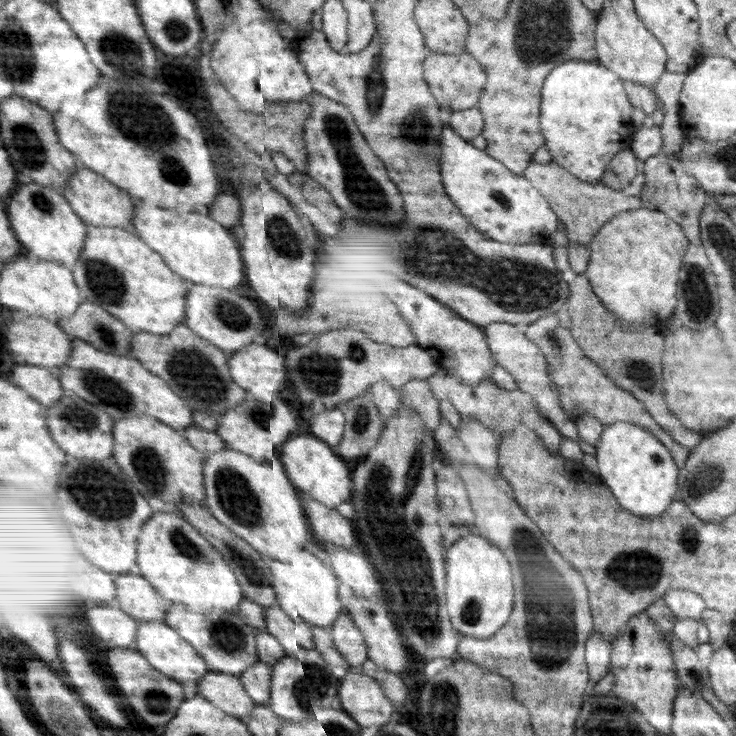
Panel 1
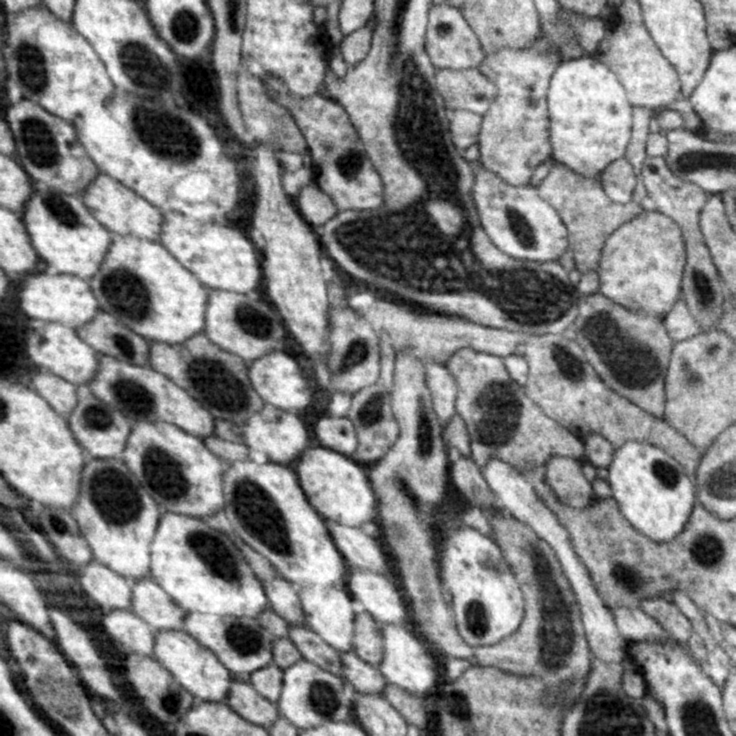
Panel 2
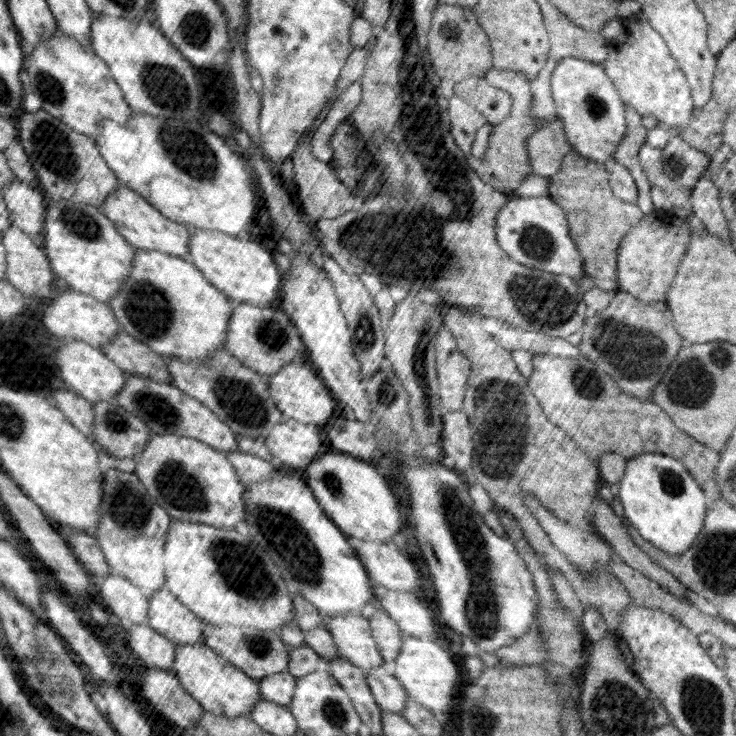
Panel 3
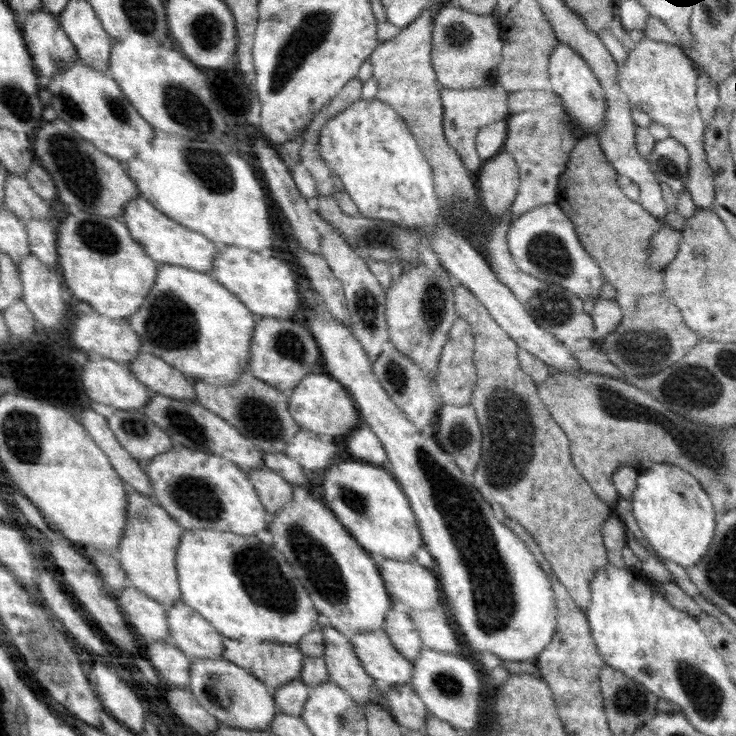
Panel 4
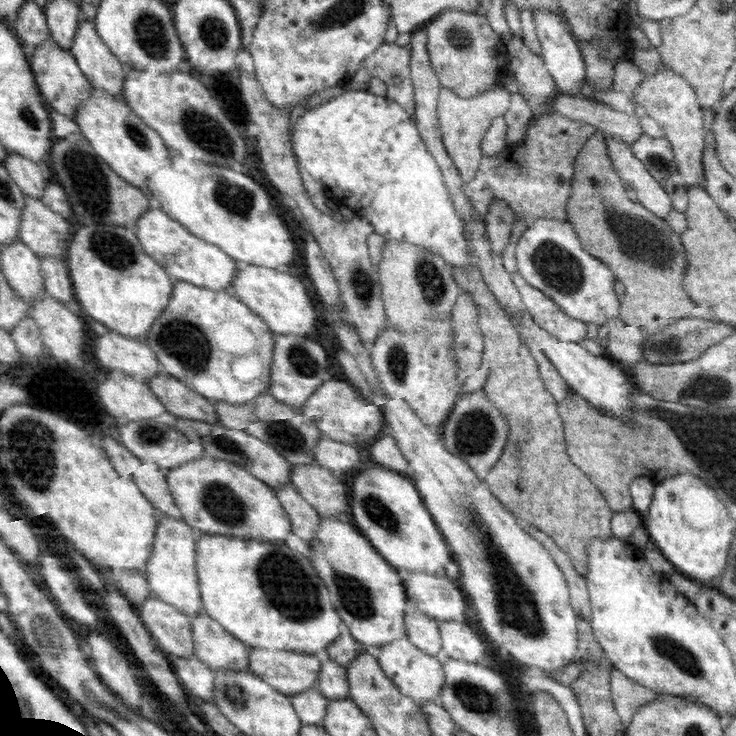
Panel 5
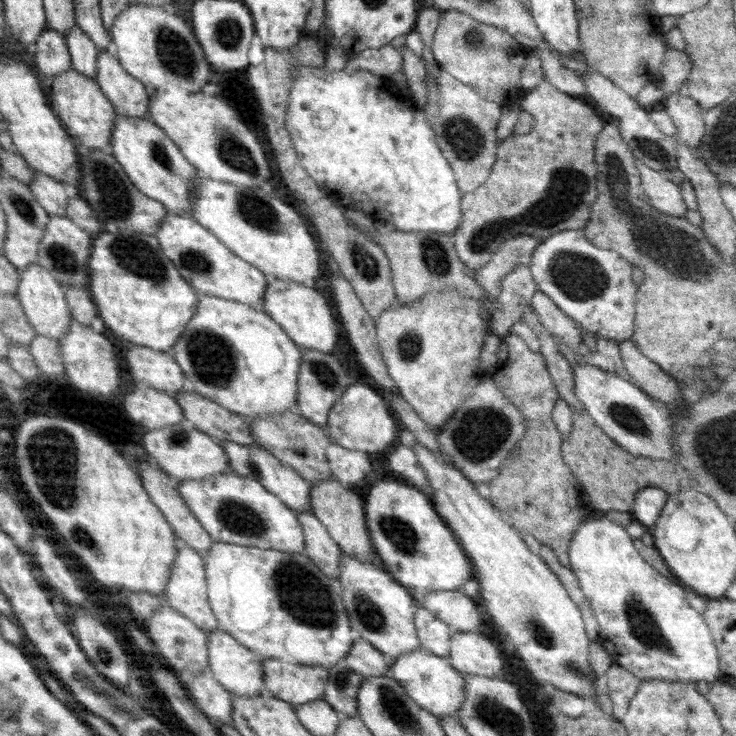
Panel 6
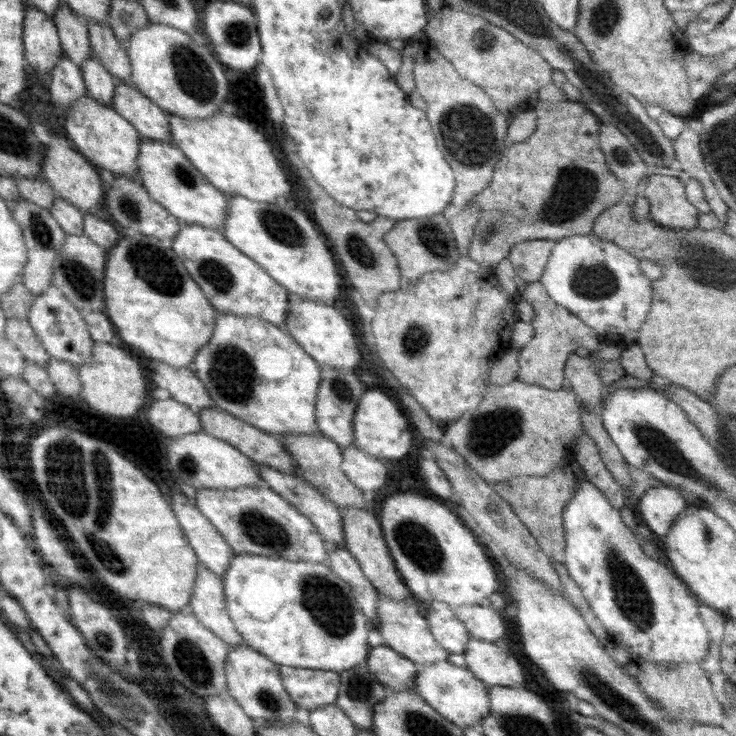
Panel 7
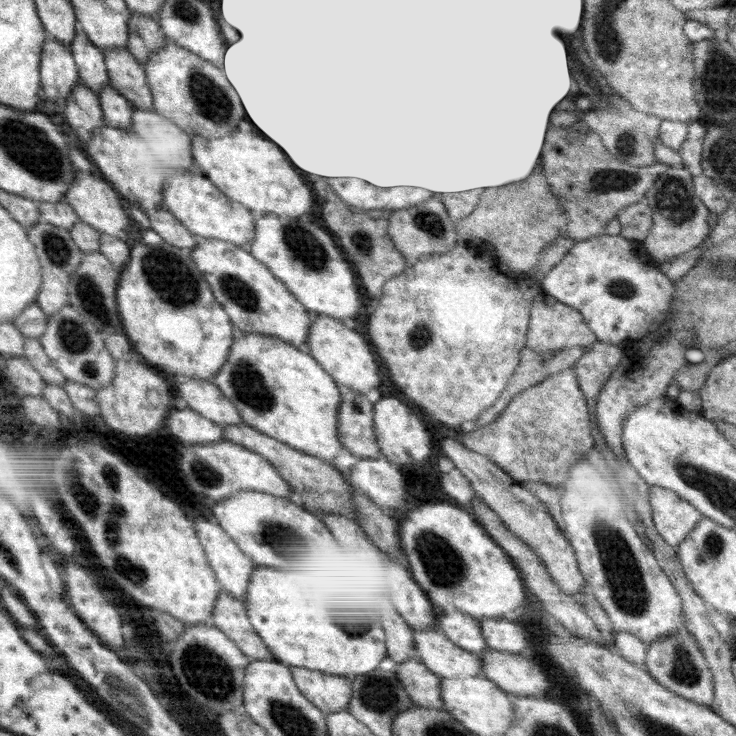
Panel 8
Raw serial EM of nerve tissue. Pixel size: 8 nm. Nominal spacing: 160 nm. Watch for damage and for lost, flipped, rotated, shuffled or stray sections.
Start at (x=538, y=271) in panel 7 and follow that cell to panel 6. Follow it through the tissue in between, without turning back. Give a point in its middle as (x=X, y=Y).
(x=519, y=250)

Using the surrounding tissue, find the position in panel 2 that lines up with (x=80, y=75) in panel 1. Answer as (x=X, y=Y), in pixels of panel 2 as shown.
(x=79, y=68)

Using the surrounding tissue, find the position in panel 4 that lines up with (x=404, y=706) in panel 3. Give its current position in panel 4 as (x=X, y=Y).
(x=404, y=706)

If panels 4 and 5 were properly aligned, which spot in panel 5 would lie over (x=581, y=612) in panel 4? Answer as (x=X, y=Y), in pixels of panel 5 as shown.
(x=586, y=610)

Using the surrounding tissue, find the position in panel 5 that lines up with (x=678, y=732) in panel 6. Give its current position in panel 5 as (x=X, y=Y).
(x=683, y=730)

